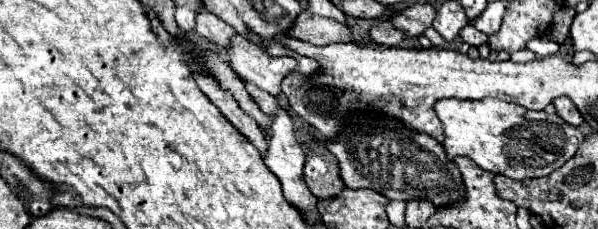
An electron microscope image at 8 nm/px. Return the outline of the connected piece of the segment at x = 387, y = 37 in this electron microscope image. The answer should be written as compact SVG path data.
M377 20L371 30L369 30L373 42L377 44L385 44L385 46L399 46L405 38L405 34L401 30L397 30L389 20Z

